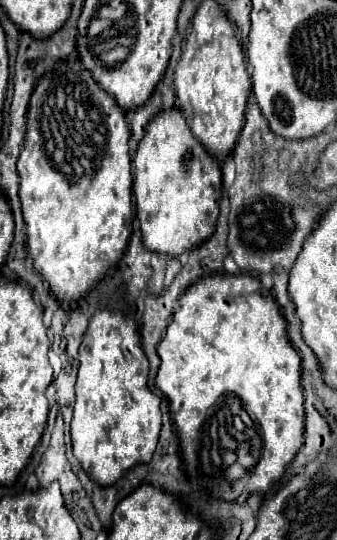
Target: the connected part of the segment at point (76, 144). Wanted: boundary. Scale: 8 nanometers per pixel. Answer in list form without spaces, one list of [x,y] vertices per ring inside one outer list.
[[[60,61],[52,73],[38,81],[30,97],[26,123],[28,131],[18,159],[18,173],[28,257],[60,307],[74,311],[80,305],[80,297],[88,295],[106,277],[108,269],[122,259],[130,239],[134,219],[132,165],[128,155],[130,129],[114,97],[98,87],[80,61]]]

